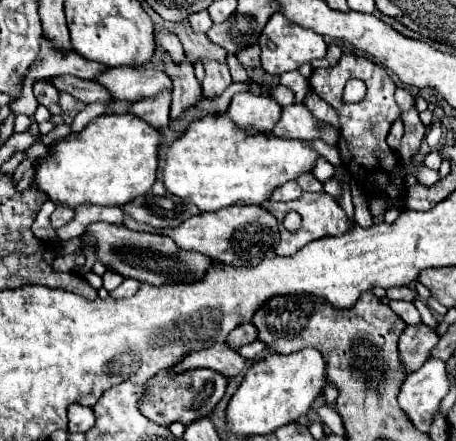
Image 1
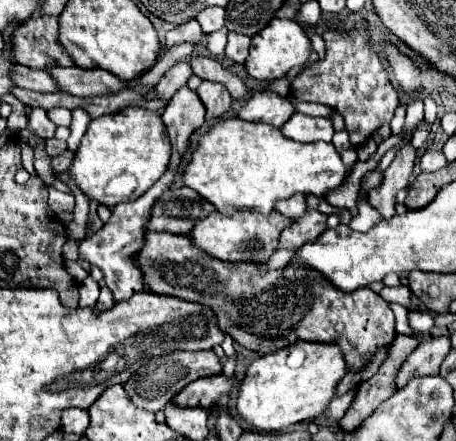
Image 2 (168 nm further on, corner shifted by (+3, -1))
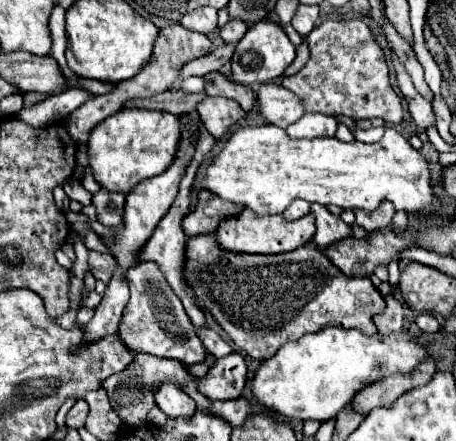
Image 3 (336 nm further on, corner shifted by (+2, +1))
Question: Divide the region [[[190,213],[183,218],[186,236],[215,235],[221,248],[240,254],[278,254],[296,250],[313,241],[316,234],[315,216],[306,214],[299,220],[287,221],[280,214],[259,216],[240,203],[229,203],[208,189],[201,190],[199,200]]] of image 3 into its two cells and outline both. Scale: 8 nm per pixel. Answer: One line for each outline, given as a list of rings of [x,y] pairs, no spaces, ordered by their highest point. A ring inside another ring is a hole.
[[[208,189],[200,191],[197,203],[182,221],[184,233],[189,237],[215,235],[225,218],[239,217],[245,209],[242,204],[229,203]]]
[[[245,208],[239,217],[225,218],[216,231],[216,241],[226,251],[240,254],[278,254],[296,250],[313,241],[316,234],[315,216],[306,214],[299,220],[287,221],[280,214],[259,216]]]

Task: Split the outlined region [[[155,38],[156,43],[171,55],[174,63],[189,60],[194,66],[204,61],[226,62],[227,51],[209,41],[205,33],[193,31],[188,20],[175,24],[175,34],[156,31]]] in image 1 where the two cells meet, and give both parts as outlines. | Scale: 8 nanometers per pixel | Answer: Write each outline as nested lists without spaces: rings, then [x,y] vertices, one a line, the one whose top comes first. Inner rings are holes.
[[[188,20],[175,24],[175,34],[183,45],[185,60],[189,60],[192,66],[204,61],[226,62],[227,51],[209,41],[205,33],[193,31]]]
[[[156,31],[155,38],[156,43],[160,44],[161,47],[165,49],[165,52],[171,55],[171,59],[173,59],[174,63],[183,63],[183,60],[185,60],[185,52],[176,34]]]

